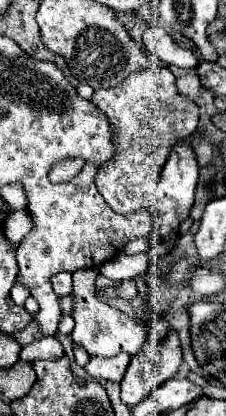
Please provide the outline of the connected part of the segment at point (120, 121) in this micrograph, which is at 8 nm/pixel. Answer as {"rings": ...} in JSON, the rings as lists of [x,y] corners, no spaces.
{"rings":[[[155,65],[131,73],[121,85],[111,89],[97,89],[91,103],[107,115],[117,133],[115,161],[107,163],[97,173],[97,189],[113,211],[131,213],[139,209],[151,209],[155,201],[155,181],[165,165],[171,145],[179,137],[189,137],[199,121],[197,105],[179,95],[175,75],[167,65]]]}

